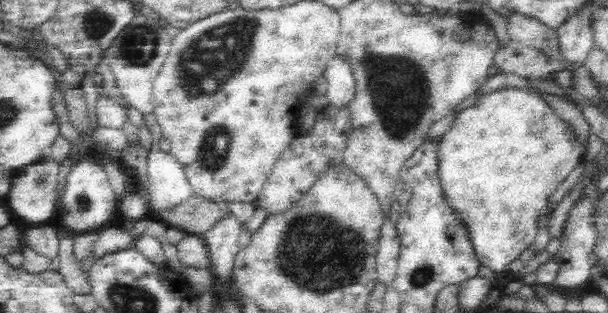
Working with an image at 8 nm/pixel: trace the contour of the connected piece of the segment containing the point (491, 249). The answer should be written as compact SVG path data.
M500 89L487 93L478 98L478 100L470 107L457 112L450 123L450 127L442 133L442 136L436 139L435 145L435 162L437 165L437 178L439 185L439 193L442 194L443 202L447 205L447 209L451 211L451 215L461 223L463 231L465 231L467 240L474 248L475 254L480 264L488 265L494 272L502 272L507 270L507 263L519 257L519 255L527 249L530 242L535 239L538 229L535 228L534 218L540 208L547 203L547 199L566 176L576 167L576 163L582 160L582 146L580 143L572 144L566 136L564 136L566 123L562 121L554 110L536 93L527 93L520 89Z

